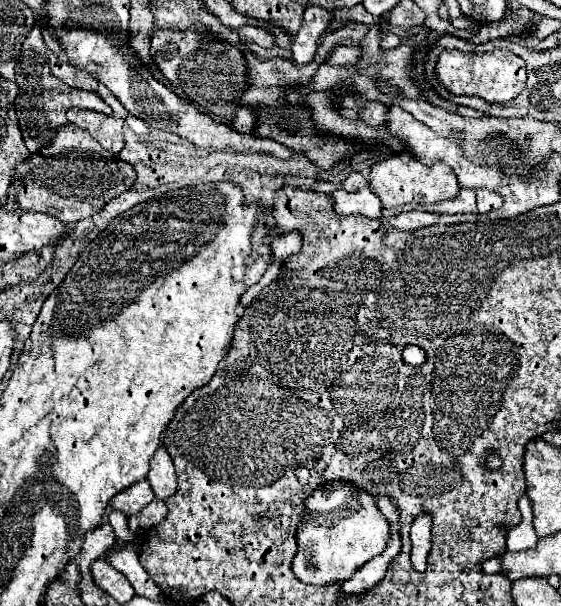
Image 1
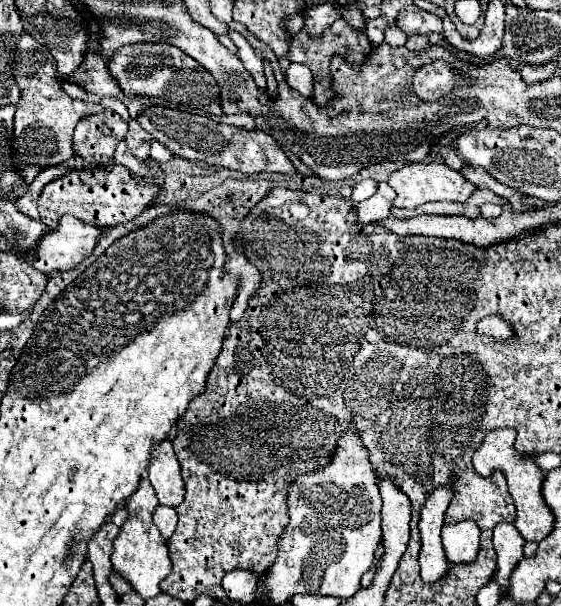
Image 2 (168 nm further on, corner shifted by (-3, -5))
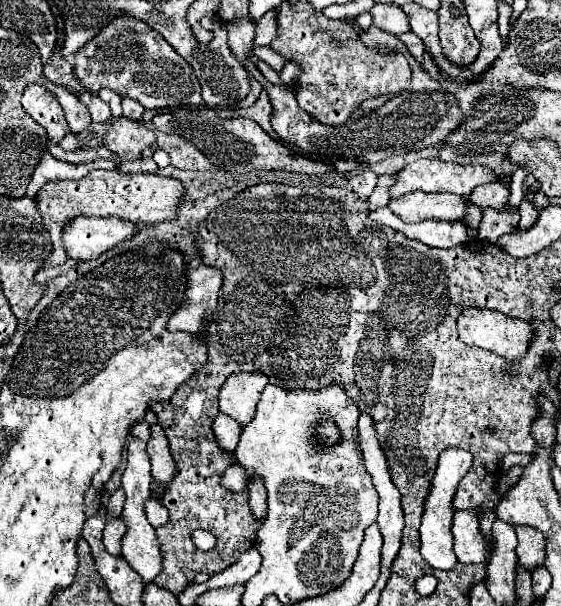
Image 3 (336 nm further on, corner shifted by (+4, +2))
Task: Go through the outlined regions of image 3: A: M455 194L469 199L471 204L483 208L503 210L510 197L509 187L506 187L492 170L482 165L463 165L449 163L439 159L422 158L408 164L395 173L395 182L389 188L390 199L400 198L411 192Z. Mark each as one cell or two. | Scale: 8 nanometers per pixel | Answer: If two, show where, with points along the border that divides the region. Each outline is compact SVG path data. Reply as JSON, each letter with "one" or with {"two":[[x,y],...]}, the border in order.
{"A":{"two":[[497,178],[493,181],[479,184],[469,194],[469,198]]}}

